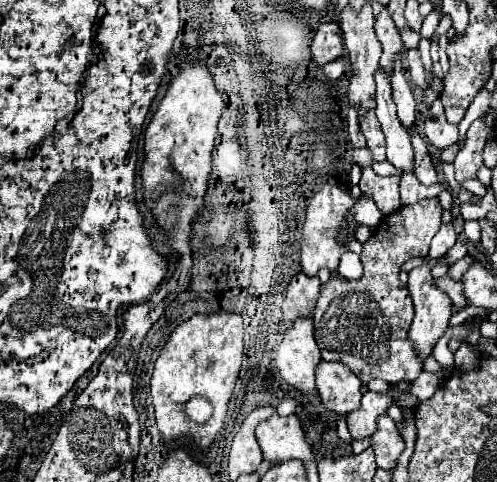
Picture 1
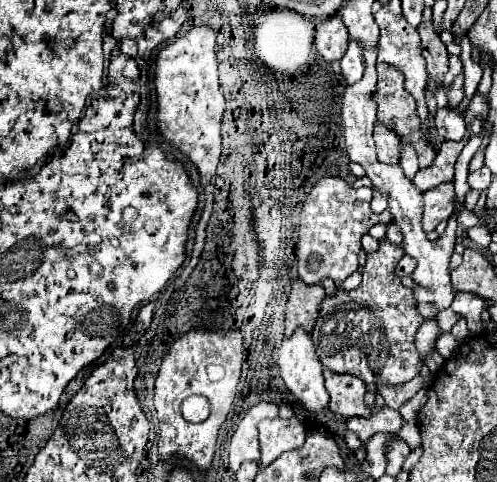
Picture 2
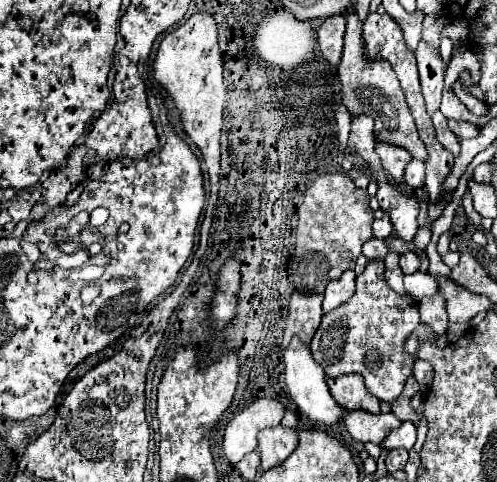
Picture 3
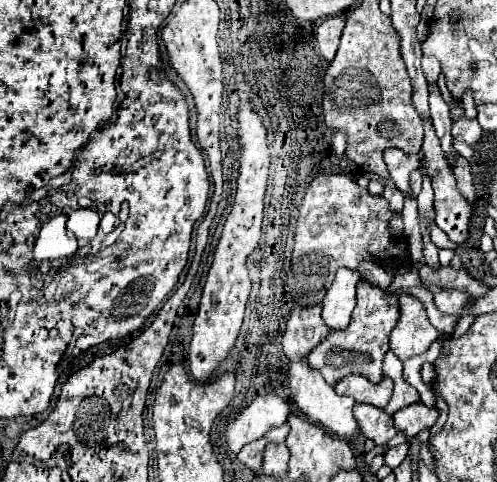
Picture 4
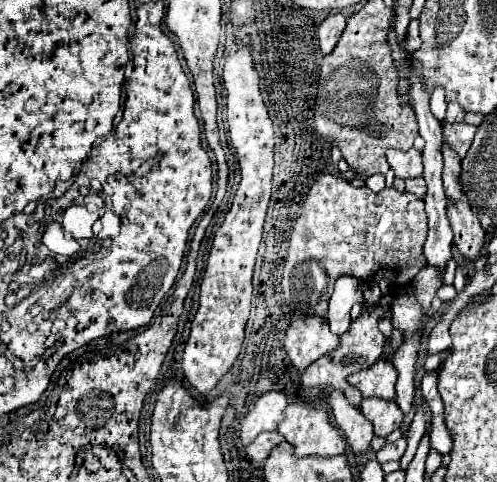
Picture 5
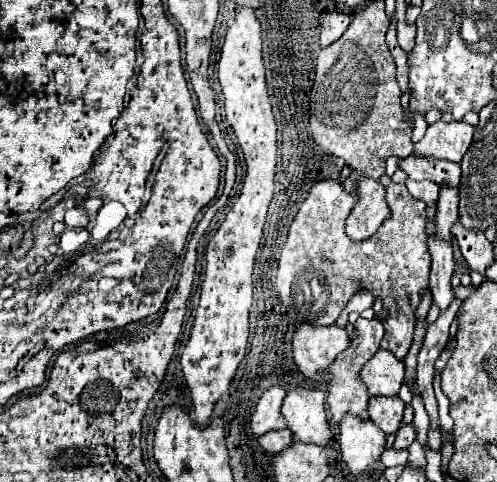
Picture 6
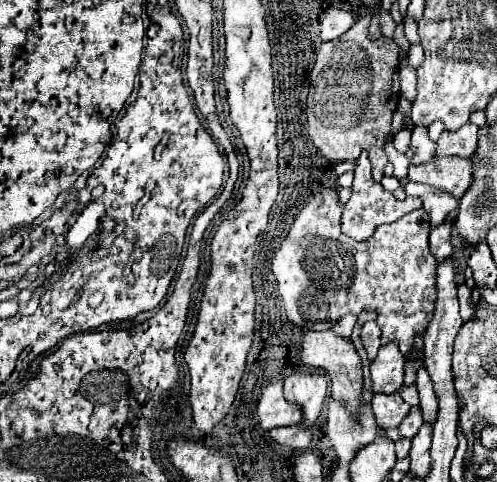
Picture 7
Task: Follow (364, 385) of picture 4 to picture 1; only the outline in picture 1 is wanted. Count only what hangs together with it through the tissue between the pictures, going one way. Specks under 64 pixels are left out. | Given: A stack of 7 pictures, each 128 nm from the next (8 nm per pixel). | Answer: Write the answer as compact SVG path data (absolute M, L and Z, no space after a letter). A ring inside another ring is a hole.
M320 362L316 370L316 384L322 404L336 414L350 414L360 408L362 382L348 366L340 362Z

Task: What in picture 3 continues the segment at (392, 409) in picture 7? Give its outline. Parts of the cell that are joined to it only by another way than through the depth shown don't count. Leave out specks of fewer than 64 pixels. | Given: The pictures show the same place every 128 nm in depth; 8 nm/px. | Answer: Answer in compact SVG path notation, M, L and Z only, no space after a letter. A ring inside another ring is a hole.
M352 410L344 416L344 424L352 438L360 442L382 444L388 438L388 432L398 428L402 422L394 414L370 414L362 410Z

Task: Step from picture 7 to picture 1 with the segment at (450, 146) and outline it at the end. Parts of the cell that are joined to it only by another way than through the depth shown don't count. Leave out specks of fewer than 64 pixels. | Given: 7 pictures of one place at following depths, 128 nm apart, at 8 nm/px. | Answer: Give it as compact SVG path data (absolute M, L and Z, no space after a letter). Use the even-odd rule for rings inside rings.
M436 98L428 110L426 116L426 126L424 126L424 134L428 138L428 142L436 148L446 148L450 144L454 144L458 140L458 124L452 124L446 120L444 116L444 106L440 102L440 98Z

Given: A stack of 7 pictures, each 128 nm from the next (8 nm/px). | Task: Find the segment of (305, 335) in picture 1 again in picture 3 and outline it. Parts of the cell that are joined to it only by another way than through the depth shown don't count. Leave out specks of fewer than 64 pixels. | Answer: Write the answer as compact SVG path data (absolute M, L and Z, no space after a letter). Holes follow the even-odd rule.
M294 338L290 342L290 346L284 350L284 368L286 368L284 370L286 386L288 386L290 398L292 398L299 413L304 412L312 422L326 424L326 426L334 426L344 418L346 410L340 404L336 404L336 400L332 398L322 366L314 362L310 348L306 344L302 344L298 338Z

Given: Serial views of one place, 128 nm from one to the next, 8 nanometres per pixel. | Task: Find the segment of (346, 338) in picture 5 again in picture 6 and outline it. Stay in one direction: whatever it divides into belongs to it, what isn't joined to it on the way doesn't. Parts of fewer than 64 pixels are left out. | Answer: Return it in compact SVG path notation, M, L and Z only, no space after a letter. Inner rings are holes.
M358 318L356 320L356 332L350 336L352 344L346 352L342 352L336 362L330 366L332 378L330 382L326 382L326 390L328 390L328 410L330 410L330 418L334 424L340 424L340 420L346 416L346 412L352 412L356 416L360 416L362 420L368 420L368 390L364 388L364 382L360 380L360 370L364 368L364 364L372 358L372 354L380 348L380 340L384 336L384 326L374 318L374 320L366 320L366 318Z

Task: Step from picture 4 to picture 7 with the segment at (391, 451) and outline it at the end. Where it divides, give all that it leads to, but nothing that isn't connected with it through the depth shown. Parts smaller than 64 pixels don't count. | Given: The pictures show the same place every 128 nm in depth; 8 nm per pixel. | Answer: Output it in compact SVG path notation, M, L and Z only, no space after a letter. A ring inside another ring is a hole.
M414 406L414 408L410 410L410 414L408 414L408 416L402 420L402 424L400 424L400 436L402 436L402 438L412 438L412 436L420 430L422 422L424 422L424 418L422 418L422 408L420 408L420 406Z

